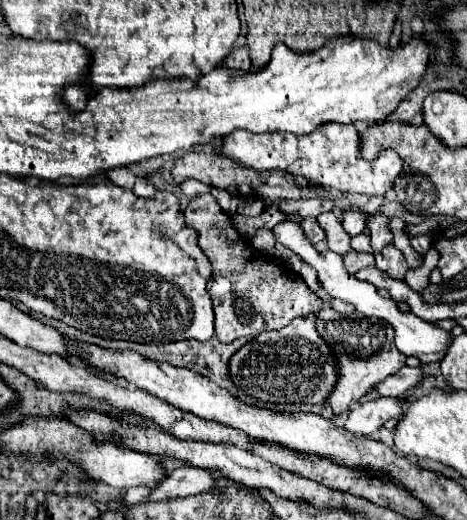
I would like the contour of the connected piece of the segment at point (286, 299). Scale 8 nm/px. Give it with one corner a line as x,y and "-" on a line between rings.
212,194
192,198
184,216
186,224
198,232
198,246
210,258
214,268
208,292
216,312
216,338
222,344
230,344
242,336
258,336
264,330
282,330
294,318
316,314
324,306
344,314
354,312
354,306
342,300
322,300
304,284
300,274
284,270
284,266
278,266
274,258
258,252
246,236
238,234
232,218
220,208

